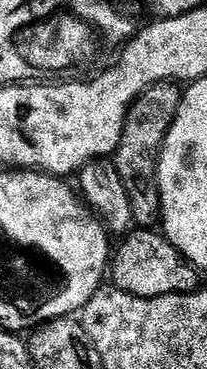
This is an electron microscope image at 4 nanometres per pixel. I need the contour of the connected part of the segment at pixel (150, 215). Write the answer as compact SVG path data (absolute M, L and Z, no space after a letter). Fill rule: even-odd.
M174 81L157 83L147 89L129 108L128 118L125 120L124 136L120 139L120 144L113 155L117 173L121 180L127 183L126 188L129 192L134 223L143 230L152 229L160 223L161 193L152 180L156 177L162 144L181 105L182 94L182 87ZM135 180L141 181L142 184L132 184Z

